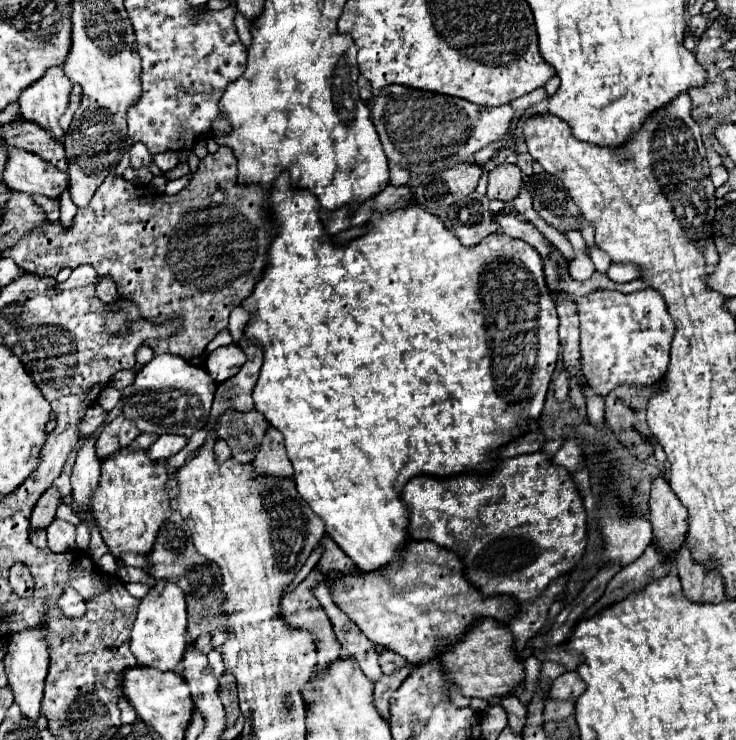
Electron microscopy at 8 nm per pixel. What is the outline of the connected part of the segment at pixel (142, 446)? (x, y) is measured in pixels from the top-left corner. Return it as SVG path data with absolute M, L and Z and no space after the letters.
M140 434L140 436L128 446L128 450L146 450L156 438L158 438L156 434Z

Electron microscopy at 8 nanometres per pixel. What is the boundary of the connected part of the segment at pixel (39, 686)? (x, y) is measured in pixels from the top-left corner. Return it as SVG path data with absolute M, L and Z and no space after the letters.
M24 630L10 638L8 654L4 656L4 670L8 676L8 686L14 692L14 702L28 716L28 720L36 722L40 716L40 702L44 692L44 678L48 672L48 646L44 640L44 632L40 630Z

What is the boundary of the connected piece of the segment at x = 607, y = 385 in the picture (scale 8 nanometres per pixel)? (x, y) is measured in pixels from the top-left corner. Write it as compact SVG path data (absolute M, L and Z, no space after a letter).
M644 288L634 294L598 290L586 296L574 296L580 314L580 354L582 372L596 394L606 396L620 384L656 384L666 372L668 350L672 342L672 320L664 298Z

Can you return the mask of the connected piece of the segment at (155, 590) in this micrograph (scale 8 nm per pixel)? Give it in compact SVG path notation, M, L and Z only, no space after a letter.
M156 580L150 592L140 600L130 650L140 666L154 666L158 670L176 668L186 650L186 600L178 584L172 584L170 580Z

